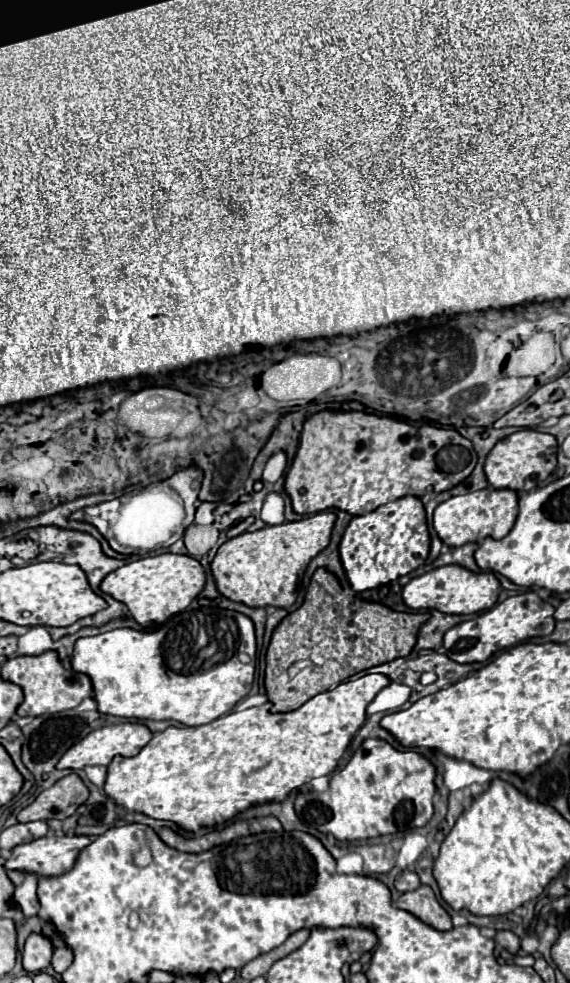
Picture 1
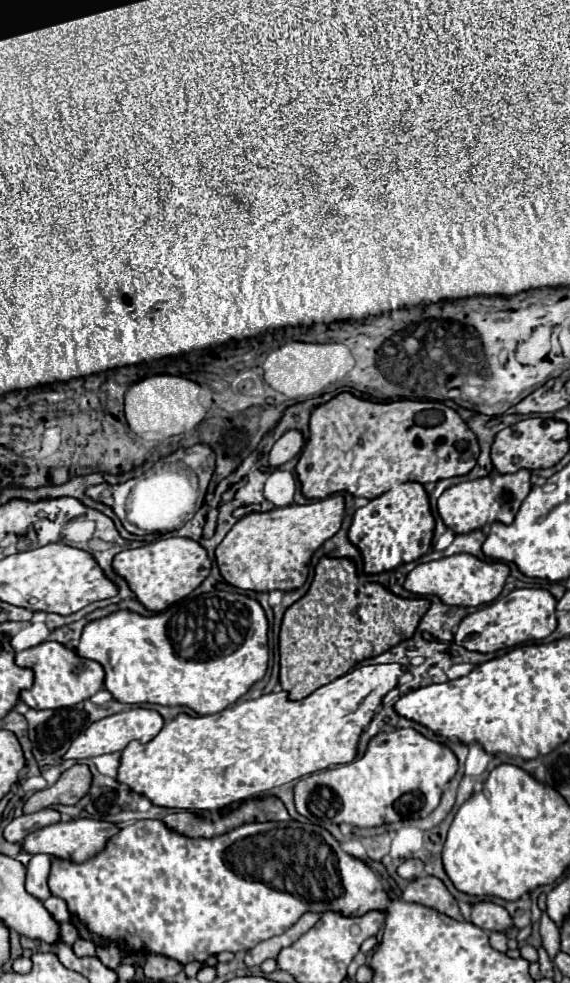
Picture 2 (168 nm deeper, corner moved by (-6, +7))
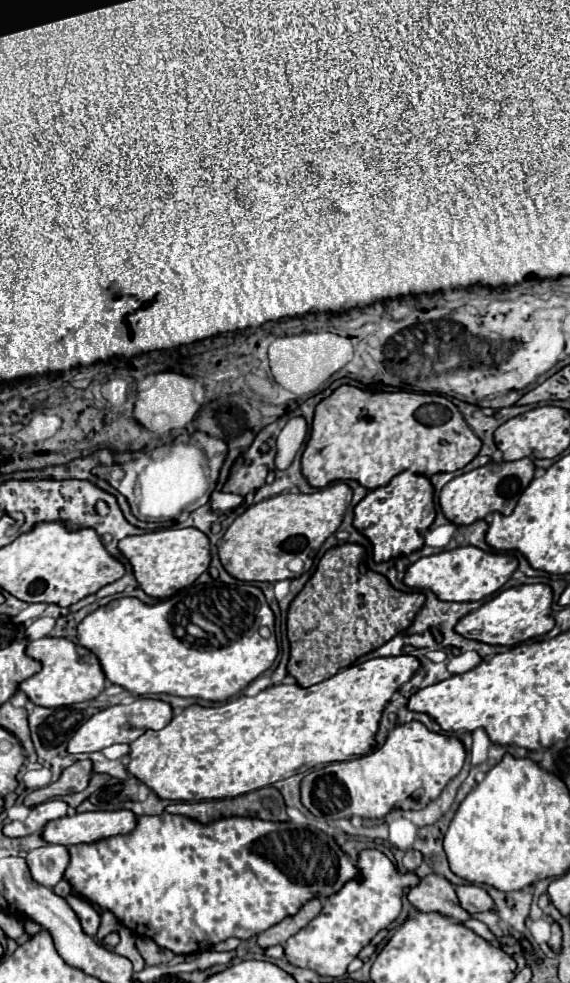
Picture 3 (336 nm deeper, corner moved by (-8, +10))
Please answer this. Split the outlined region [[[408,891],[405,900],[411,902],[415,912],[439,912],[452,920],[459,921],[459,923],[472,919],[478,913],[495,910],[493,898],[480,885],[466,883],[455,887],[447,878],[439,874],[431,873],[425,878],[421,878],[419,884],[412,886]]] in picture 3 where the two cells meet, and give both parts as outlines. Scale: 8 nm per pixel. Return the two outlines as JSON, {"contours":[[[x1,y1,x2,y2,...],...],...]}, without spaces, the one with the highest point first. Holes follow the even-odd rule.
{"contours":[[[431,873,408,891,405,900,411,902,415,912,439,912,459,923,473,917,459,903,454,884,444,876]],[[466,883,456,887,461,906,472,916,495,910,495,902,491,895,480,885]]]}

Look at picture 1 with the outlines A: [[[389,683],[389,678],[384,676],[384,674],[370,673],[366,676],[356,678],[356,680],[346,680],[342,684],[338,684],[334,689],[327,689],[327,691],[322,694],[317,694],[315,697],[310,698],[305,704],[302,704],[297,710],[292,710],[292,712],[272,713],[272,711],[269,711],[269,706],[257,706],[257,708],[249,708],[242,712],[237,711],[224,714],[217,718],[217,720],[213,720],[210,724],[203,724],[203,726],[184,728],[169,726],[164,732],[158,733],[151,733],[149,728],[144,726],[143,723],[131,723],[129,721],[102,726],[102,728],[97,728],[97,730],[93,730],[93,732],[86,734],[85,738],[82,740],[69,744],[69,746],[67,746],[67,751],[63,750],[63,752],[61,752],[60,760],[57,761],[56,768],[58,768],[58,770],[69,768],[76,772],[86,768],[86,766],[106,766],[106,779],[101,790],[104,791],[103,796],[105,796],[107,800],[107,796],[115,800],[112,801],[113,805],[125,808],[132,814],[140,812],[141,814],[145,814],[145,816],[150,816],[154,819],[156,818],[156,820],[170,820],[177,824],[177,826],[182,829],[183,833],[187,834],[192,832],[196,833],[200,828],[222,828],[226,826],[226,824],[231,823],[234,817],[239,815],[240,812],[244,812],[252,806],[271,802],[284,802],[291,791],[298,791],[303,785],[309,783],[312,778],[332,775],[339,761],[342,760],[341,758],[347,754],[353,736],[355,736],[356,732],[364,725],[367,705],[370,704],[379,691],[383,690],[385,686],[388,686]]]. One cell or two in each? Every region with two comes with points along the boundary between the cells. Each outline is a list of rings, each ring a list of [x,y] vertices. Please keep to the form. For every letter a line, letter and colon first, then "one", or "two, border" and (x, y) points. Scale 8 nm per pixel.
A: two, border (153, 733), (148, 742), (135, 755), (130, 757), (116, 755), (106, 767)

